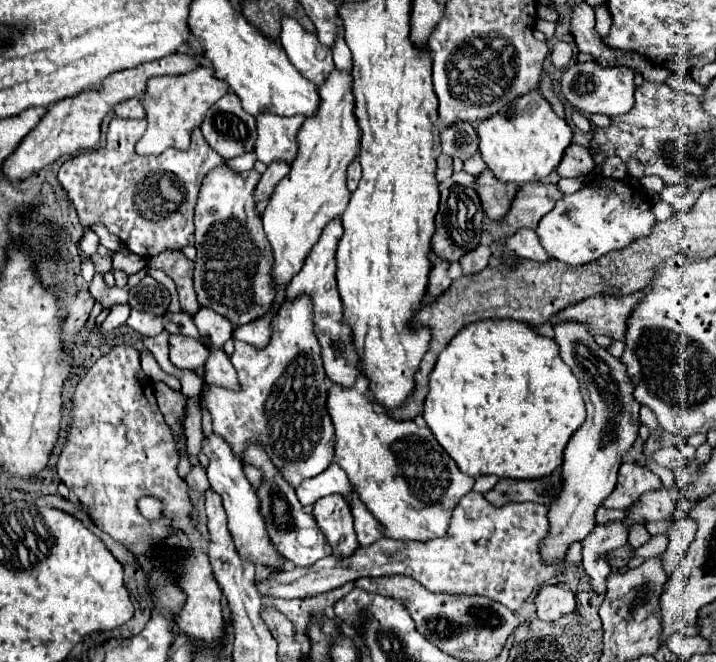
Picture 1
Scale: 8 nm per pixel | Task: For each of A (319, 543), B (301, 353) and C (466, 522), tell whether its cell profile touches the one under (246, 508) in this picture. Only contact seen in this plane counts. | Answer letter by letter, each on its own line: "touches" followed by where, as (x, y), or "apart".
A: touches (263, 519)
B: touches (237, 457)
C: touches (284, 568)

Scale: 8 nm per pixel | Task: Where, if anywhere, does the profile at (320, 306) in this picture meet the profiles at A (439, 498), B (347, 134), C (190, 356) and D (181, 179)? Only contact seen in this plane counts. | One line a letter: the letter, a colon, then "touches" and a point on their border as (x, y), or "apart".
A: touches (340, 385)
B: touches (310, 251)
C: apart
D: apart

